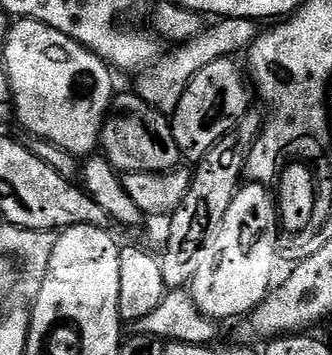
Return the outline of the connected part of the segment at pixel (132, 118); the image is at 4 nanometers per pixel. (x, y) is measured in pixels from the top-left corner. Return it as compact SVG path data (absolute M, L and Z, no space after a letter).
M137 95L115 96L106 123L102 127L100 149L106 160L122 175L169 173L180 165L176 139L172 139L170 117L148 107L148 103L141 101Z

